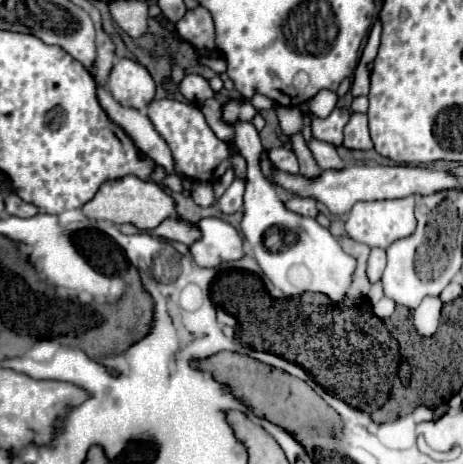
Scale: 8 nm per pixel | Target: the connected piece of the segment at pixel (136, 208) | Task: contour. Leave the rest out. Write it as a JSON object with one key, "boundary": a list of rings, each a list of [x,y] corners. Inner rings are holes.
{"boundary":[[[125,175],[121,179],[113,179],[101,185],[97,195],[83,207],[83,213],[89,219],[97,219],[97,221],[105,219],[111,223],[131,223],[141,231],[153,231],[159,223],[173,217],[177,211],[175,211],[175,199],[157,183],[143,181],[135,175]]]}

